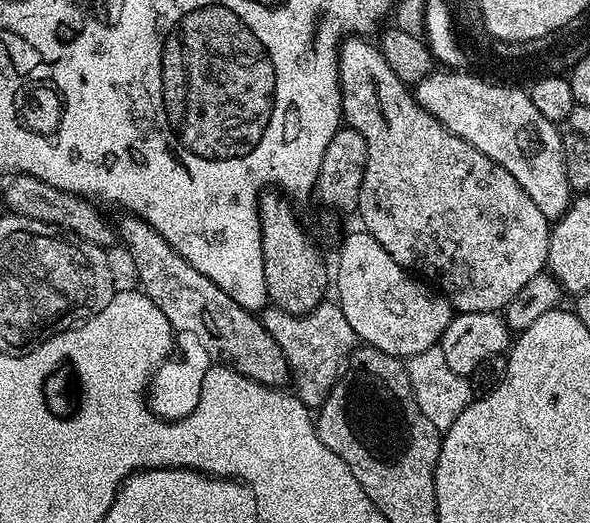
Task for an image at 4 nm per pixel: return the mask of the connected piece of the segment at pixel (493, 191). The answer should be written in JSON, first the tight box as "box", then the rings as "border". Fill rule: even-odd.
{"box":[338,35,552,313],"border":[[[350,35],[338,46],[338,86],[342,92],[344,121],[349,128],[364,135],[366,144],[366,166],[356,208],[357,215],[362,216],[361,228],[374,236],[376,242],[384,247],[384,251],[405,270],[413,271],[425,278],[427,282],[433,283],[437,292],[450,302],[454,311],[458,313],[498,313],[505,310],[512,295],[516,295],[516,291],[520,291],[520,287],[524,287],[524,283],[528,283],[528,279],[536,279],[536,275],[546,269],[552,228],[551,218],[545,217],[540,211],[540,207],[536,207],[536,203],[532,203],[532,199],[528,199],[524,187],[520,187],[520,183],[516,183],[516,179],[512,179],[512,175],[508,175],[508,171],[504,171],[504,167],[500,167],[495,161],[488,159],[488,155],[476,151],[476,147],[472,147],[472,143],[460,139],[455,133],[450,133],[428,110],[420,107],[413,92],[400,80],[396,71],[392,71],[392,67],[388,67],[381,48],[377,44],[369,45],[366,40],[367,38],[362,35]]]}

